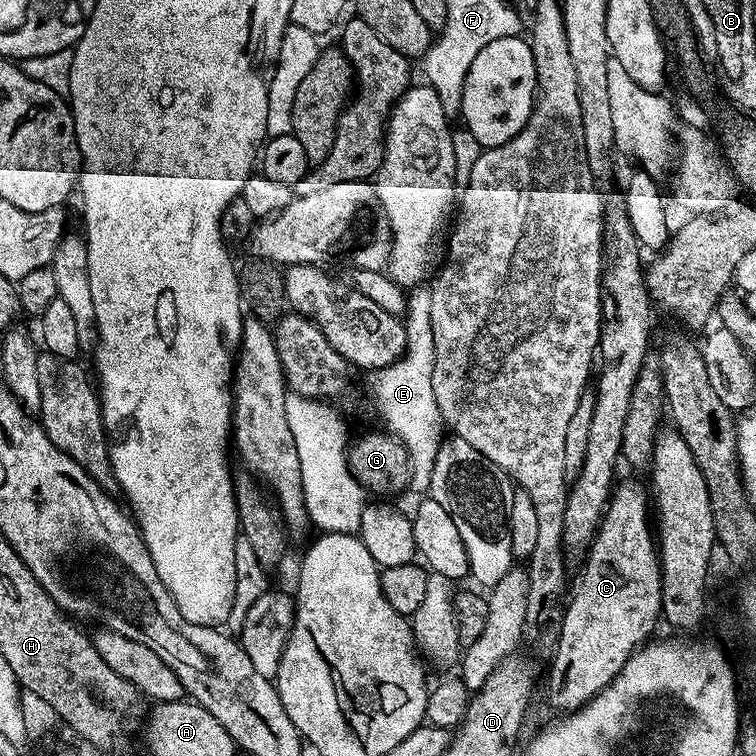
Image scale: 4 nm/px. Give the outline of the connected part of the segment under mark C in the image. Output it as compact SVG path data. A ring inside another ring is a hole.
M624 480L615 485L614 491L605 507L603 517L583 561L584 573L580 576L580 585L572 596L572 601L564 608L564 618L560 621L560 630L555 637L556 653L552 656L552 670L548 674L548 692L552 700L568 714L584 707L595 698L606 685L626 666L628 659L637 648L649 643L652 631L662 620L660 603L660 558L658 544L654 539L654 528L650 523L650 502L646 488L636 480Z

